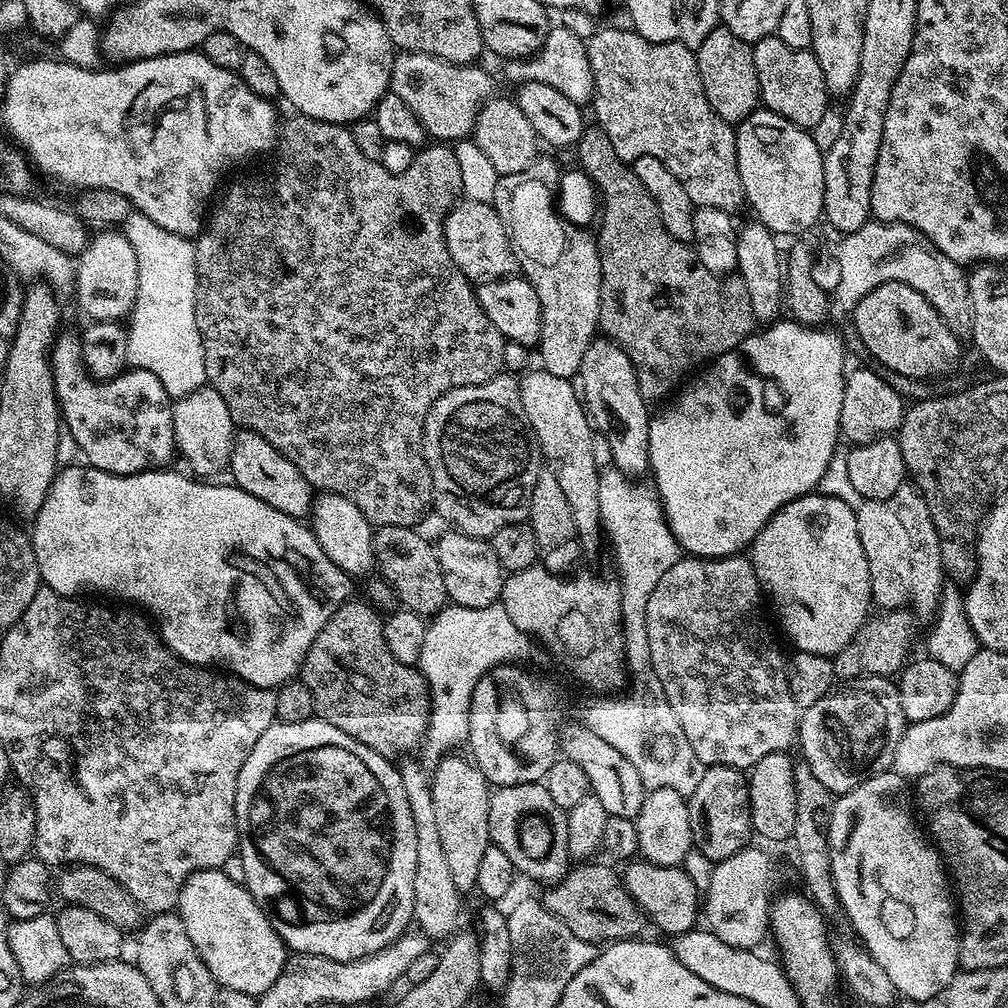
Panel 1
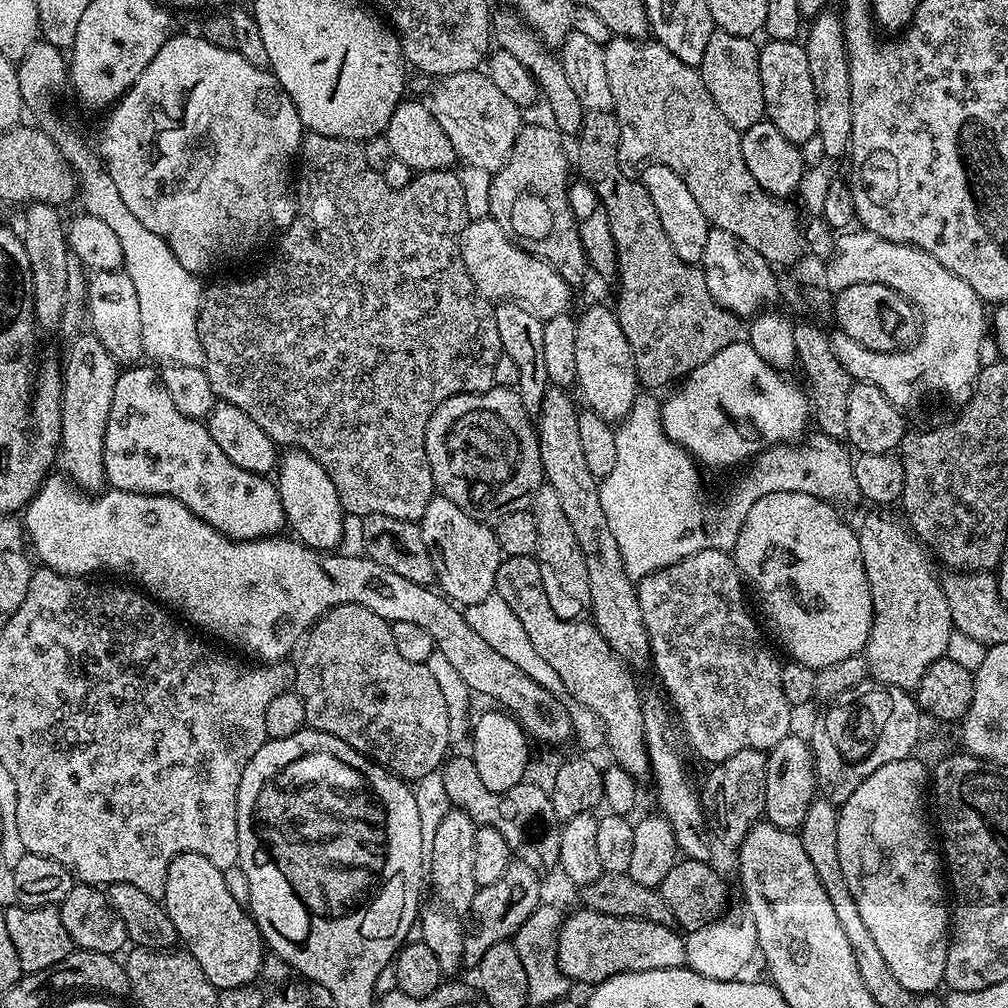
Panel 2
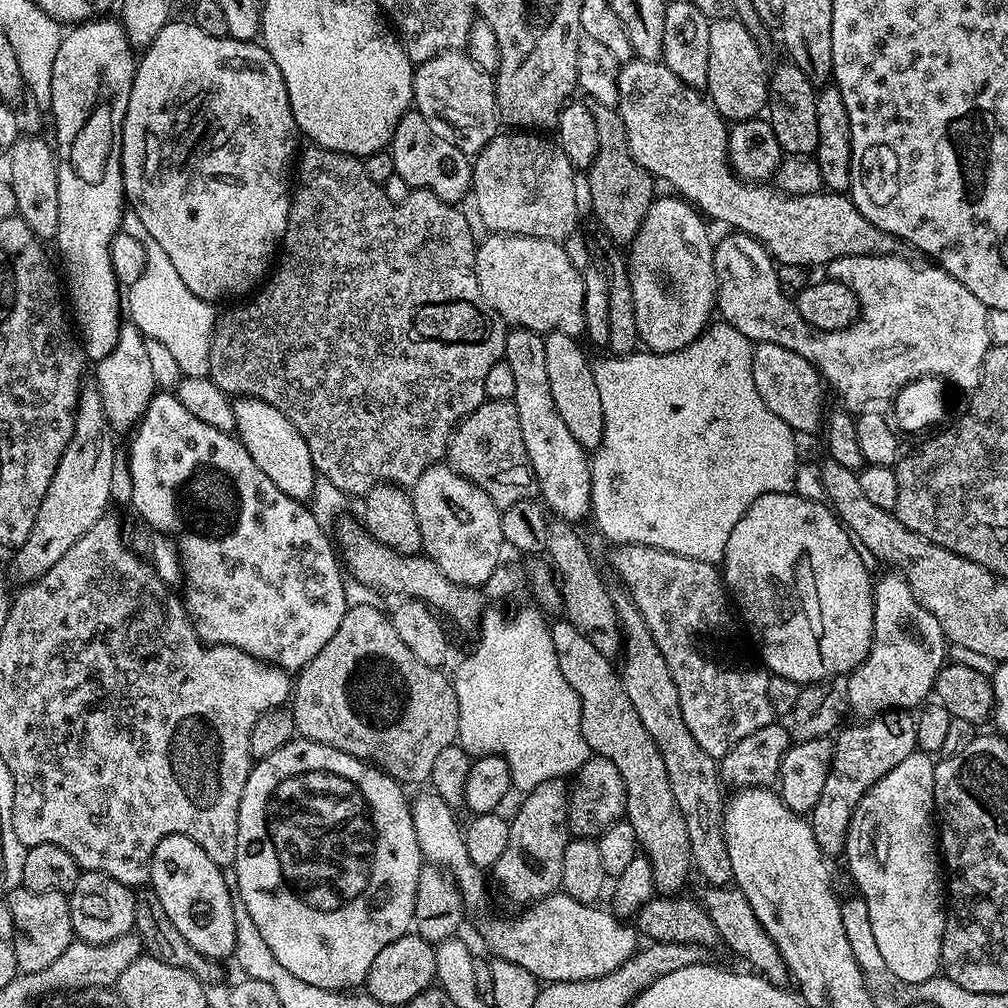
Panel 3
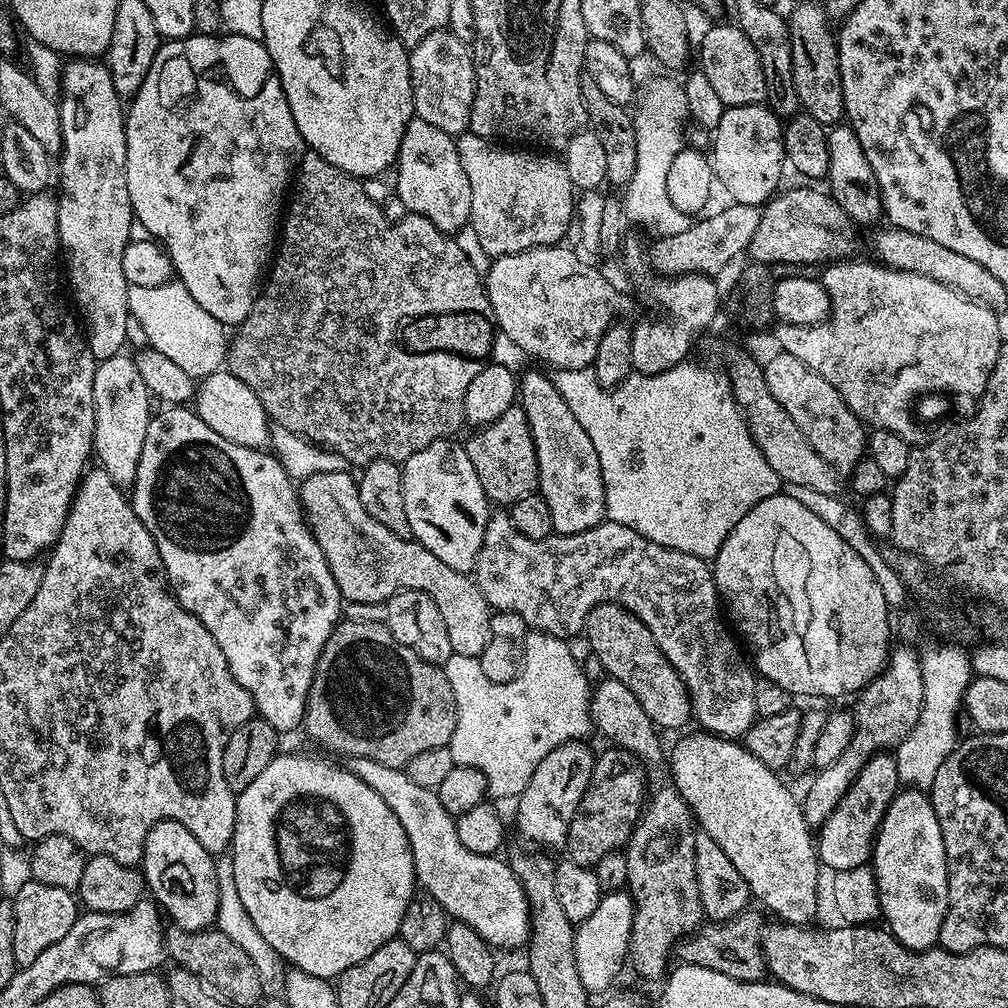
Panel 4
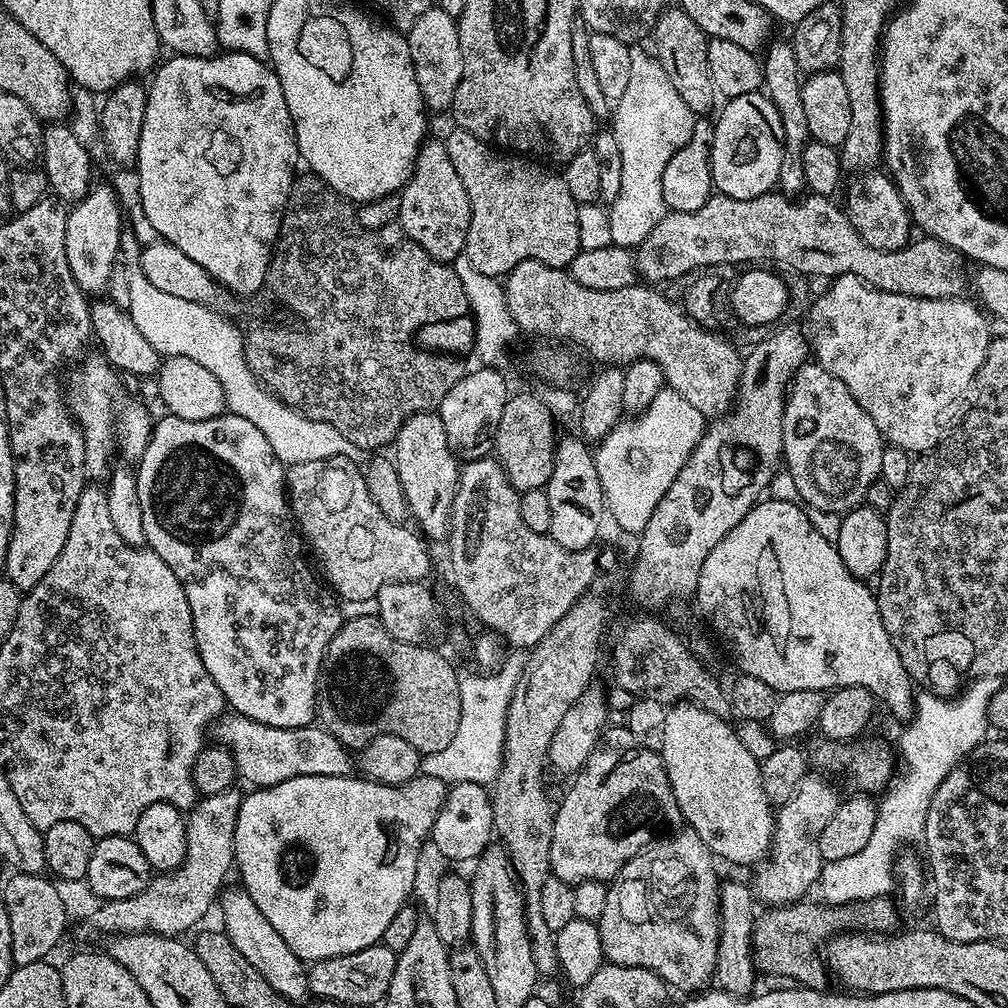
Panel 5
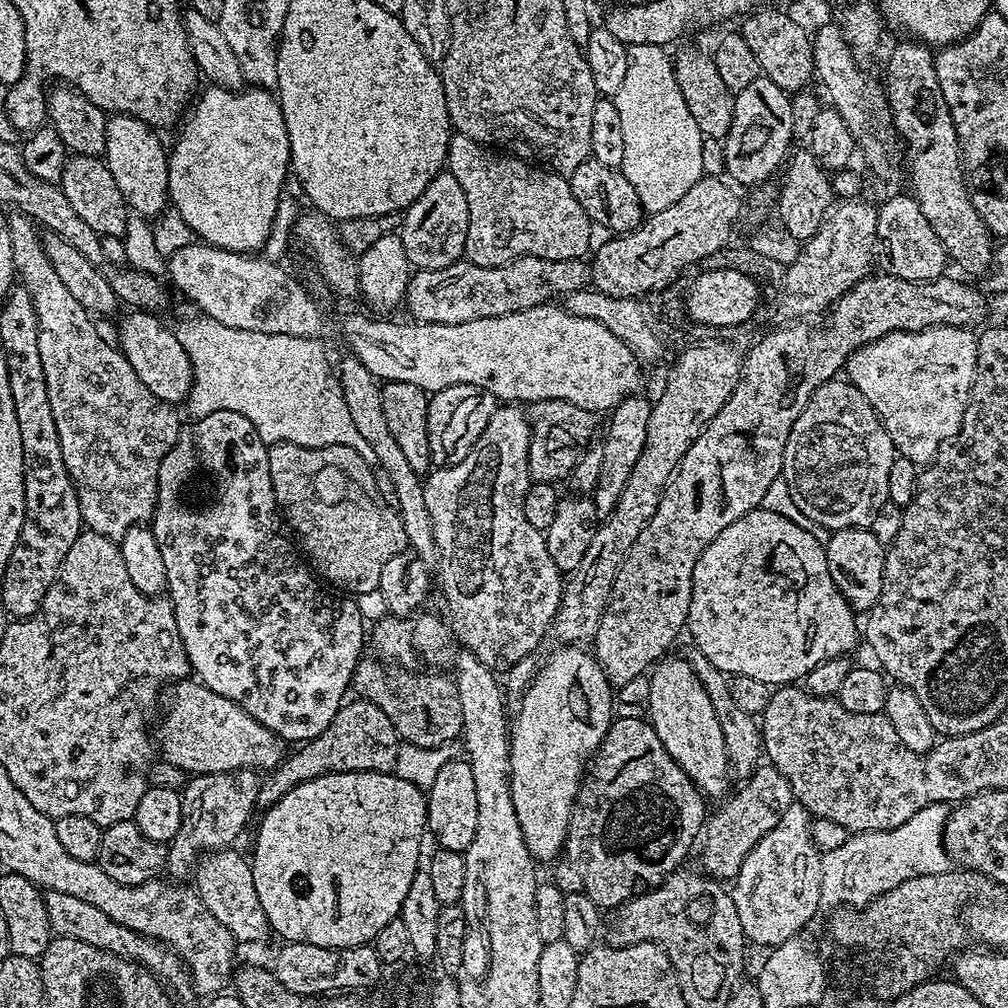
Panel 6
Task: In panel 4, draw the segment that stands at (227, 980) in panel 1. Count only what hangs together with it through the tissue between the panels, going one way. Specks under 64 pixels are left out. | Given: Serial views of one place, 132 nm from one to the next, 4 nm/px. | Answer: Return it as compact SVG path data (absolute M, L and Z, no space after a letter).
M173 820L158 822L146 834L142 871L144 883L151 899L162 909L163 915L182 930L202 932L211 929L216 922L219 904L218 878L215 877L216 861L182 826Z

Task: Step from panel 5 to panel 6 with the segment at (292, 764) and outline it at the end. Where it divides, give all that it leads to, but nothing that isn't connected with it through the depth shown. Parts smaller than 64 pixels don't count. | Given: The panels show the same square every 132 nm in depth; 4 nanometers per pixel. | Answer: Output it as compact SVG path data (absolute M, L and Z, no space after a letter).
M195 679L169 683L160 693L158 708L164 711L160 729L154 732L159 755L187 774L237 772L240 768L271 770L286 755L285 741L266 730L256 718L250 718L242 706L230 702L230 698L222 698L222 694L214 694L214 690Z

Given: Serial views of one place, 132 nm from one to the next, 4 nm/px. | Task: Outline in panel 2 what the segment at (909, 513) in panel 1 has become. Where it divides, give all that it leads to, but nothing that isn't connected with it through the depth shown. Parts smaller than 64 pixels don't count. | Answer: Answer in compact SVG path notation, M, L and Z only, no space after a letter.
M868 516L858 524L862 562L872 595L872 629L862 655L868 663L868 676L876 683L915 690L922 674L945 655L954 629L944 585L932 573L933 561L925 545L900 524L888 516Z

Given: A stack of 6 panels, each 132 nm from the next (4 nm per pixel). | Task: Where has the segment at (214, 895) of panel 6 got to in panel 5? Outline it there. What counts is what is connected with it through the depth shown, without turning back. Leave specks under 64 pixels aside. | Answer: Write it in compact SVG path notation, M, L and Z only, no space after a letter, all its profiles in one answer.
M229 887L218 900L218 912L220 908L220 916L224 919L222 931L230 938L234 950L238 950L238 954L242 954L242 958L246 958L246 962L250 962L250 966L254 966L254 970L258 970L258 974L262 974L262 978L266 978L266 982L270 982L270 986L274 986L274 990L278 990L278 994L287 1000L303 1002L309 999L308 968L305 961L300 960L298 954L286 946L282 934L278 934L278 930L266 922L266 914L254 906L254 898L250 898L243 887L235 887Z

